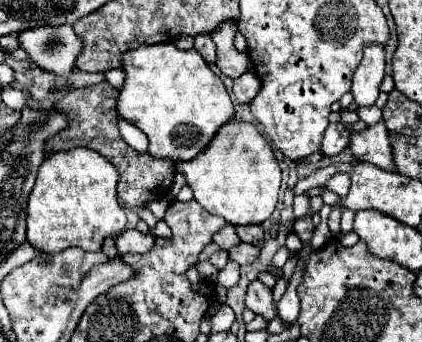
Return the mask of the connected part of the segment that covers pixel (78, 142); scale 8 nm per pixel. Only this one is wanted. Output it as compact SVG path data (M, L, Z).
M102 81L98 85L90 85L90 87L82 87L82 89L74 89L74 91L66 93L58 101L58 107L62 107L62 111L68 113L72 123L70 123L68 129L60 131L54 139L48 141L46 151L48 153L68 151L72 147L94 149L100 155L104 155L120 171L118 197L124 199L126 205L140 207L142 203L148 203L150 199L152 201L156 201L160 197L164 199L166 197L166 185L164 185L166 175L168 175L168 189L174 183L174 163L156 159L148 153L138 153L120 137L116 99L118 99L118 91L108 81Z

